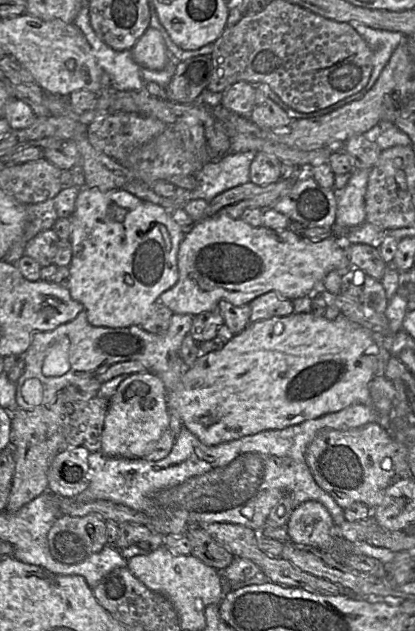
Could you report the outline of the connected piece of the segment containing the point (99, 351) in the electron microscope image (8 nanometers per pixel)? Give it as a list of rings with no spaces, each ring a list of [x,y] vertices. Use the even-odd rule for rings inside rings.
[[[86,311],[53,330],[36,332],[24,353],[24,372],[16,383],[18,408],[33,410],[50,403],[56,394],[78,380],[96,378],[108,367],[119,362],[139,361],[164,383],[173,394],[188,369],[180,356],[184,337],[190,333],[193,316],[174,314],[165,334],[157,335],[132,325],[124,328],[95,327],[89,324]]]

